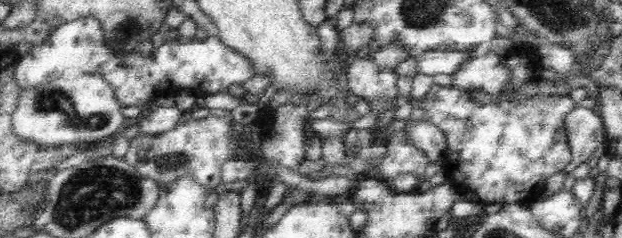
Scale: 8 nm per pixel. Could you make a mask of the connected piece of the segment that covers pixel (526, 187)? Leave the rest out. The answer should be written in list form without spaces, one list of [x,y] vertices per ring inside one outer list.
[[[521,45],[521,47],[519,47],[519,48],[514,47],[513,52],[509,56],[505,56],[505,57],[503,57],[503,59],[500,60],[500,70],[502,70],[502,72],[504,72],[504,79],[500,82],[500,87],[495,92],[489,92],[489,96],[493,96],[493,98],[491,98],[491,100],[479,100],[479,98],[477,98],[477,96],[471,96],[471,94],[468,95],[465,91],[456,90],[453,88],[442,89],[441,86],[434,84],[431,87],[431,90],[429,90],[429,92],[427,92],[425,94],[425,97],[424,97],[425,103],[417,105],[417,107],[422,107],[426,111],[426,114],[425,114],[425,116],[423,116],[423,119],[433,120],[434,124],[441,130],[441,132],[443,132],[443,135],[445,136],[444,149],[442,150],[443,156],[441,158],[442,163],[444,163],[446,165],[444,167],[445,175],[448,176],[448,179],[455,186],[463,185],[463,186],[465,186],[465,188],[467,188],[467,190],[470,190],[470,192],[473,192],[473,194],[476,194],[477,198],[479,198],[479,200],[482,203],[492,202],[492,201],[501,201],[501,202],[510,201],[511,199],[516,199],[516,198],[526,199],[529,201],[530,199],[535,199],[536,197],[541,197],[543,190],[545,190],[545,186],[547,186],[547,178],[549,178],[551,175],[563,170],[563,168],[572,160],[571,145],[569,144],[570,137],[568,136],[568,133],[567,133],[566,119],[567,119],[567,116],[570,116],[571,112],[574,112],[579,107],[579,100],[575,100],[575,98],[573,98],[573,96],[571,96],[570,93],[557,94],[557,92],[543,92],[543,90],[541,90],[541,86],[539,86],[539,82],[541,82],[541,80],[542,80],[540,73],[542,72],[542,70],[544,68],[545,68],[545,66],[543,65],[543,61],[541,61],[541,55],[539,54],[537,49],[532,51],[530,48],[528,48],[524,45]]]

